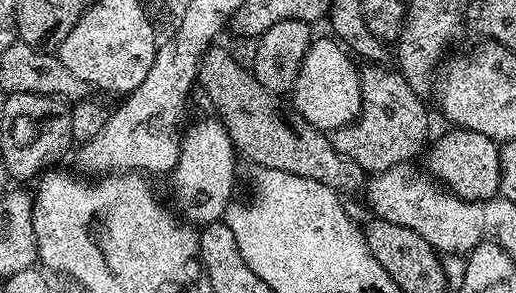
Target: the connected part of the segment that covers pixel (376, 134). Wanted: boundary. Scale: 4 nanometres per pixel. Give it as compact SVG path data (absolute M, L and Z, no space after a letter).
M368 65L360 71L360 115L353 123L339 127L330 135L334 149L350 157L350 161L357 163L366 173L379 173L409 162L413 158L411 155L420 150L421 154L429 142L425 100L410 89L399 70L389 67Z

